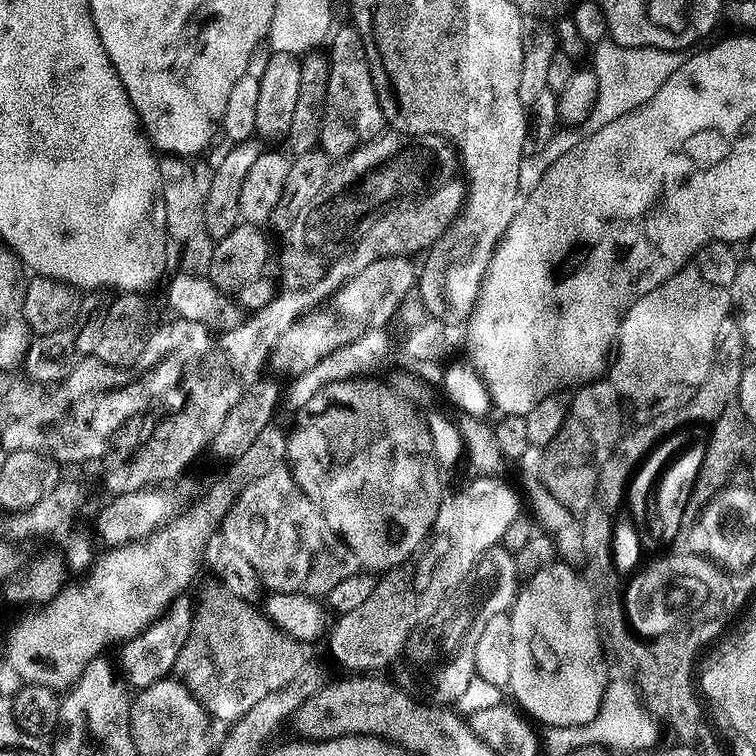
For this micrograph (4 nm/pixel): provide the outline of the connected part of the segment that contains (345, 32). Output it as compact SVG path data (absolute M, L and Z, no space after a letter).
M354 26L347 27L337 27L331 33L332 49L327 49L326 52L330 66L330 82L326 86L326 102L318 147L321 152L333 158L349 156L356 148L375 140L386 128L364 43Z

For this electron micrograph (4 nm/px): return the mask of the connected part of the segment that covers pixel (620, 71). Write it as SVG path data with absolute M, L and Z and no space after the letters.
M610 38L593 47L594 58L590 64L595 77L598 78L598 98L595 99L594 109L590 117L582 125L564 126L557 129L551 136L550 142L532 155L525 155L519 162L518 186L521 195L532 193L541 182L546 170L562 158L567 151L574 149L585 140L590 133L597 133L602 127L610 125L615 119L624 117L644 105L666 82L666 78L674 74L682 66L685 55L675 49L656 47L626 47L618 46Z

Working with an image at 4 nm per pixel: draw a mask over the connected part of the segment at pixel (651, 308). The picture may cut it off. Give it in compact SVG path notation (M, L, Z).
M695 266L675 272L669 280L662 282L662 286L650 290L650 294L633 302L625 314L620 324L618 343L614 348L614 359L610 364L612 385L620 391L621 397L628 401L644 400L648 392L660 394L677 386L701 384L710 374L718 332L729 319L728 307L731 309L733 304L729 289L710 286L710 282L702 278L702 274Z

